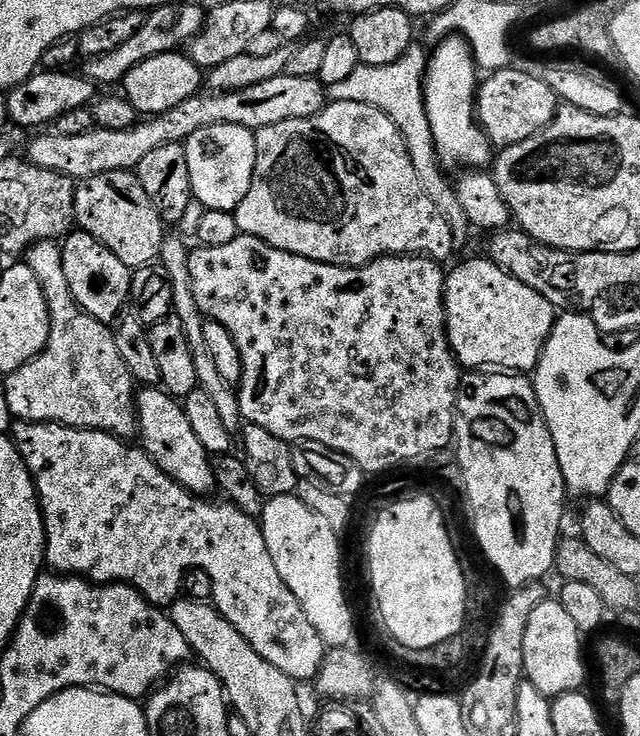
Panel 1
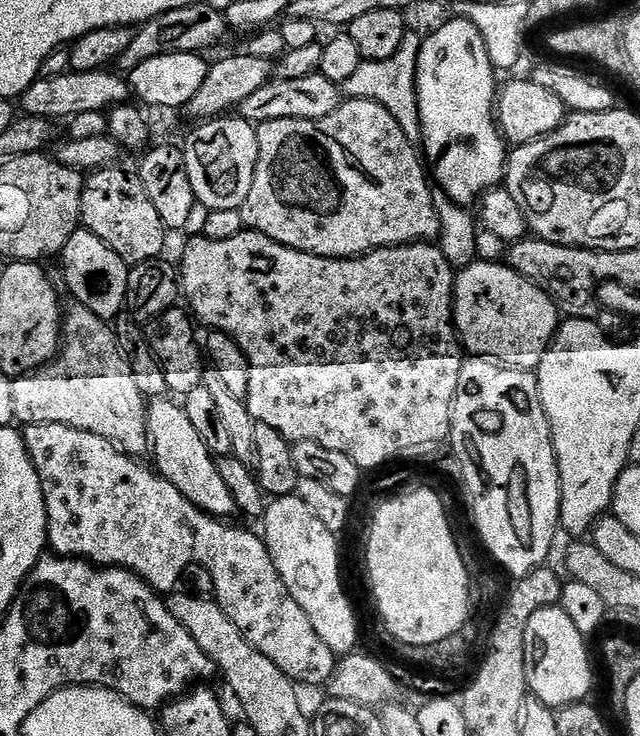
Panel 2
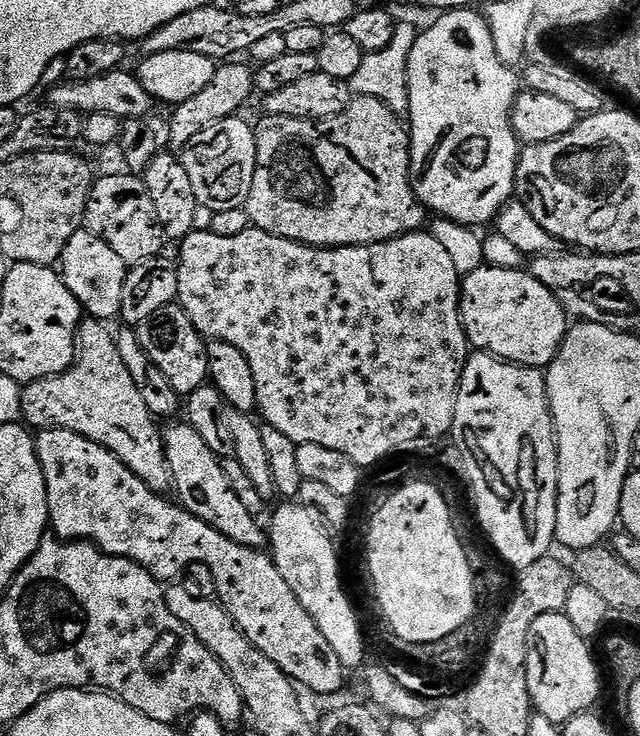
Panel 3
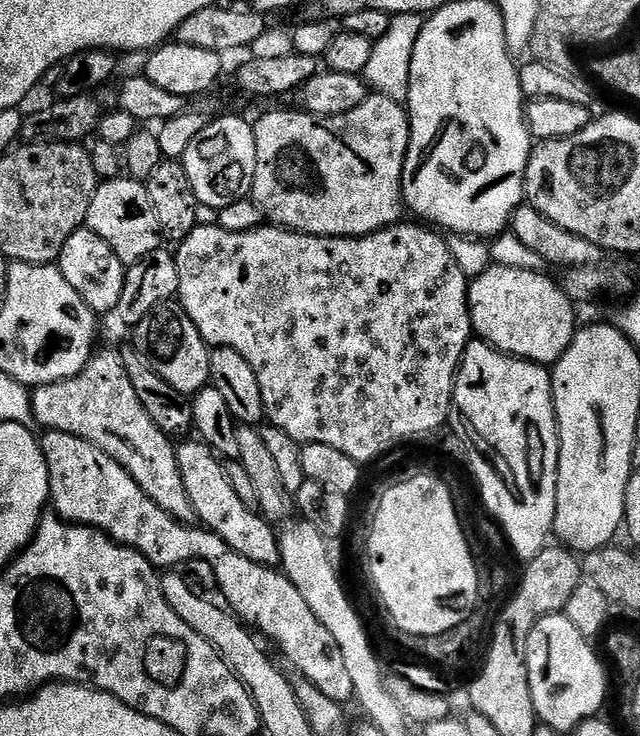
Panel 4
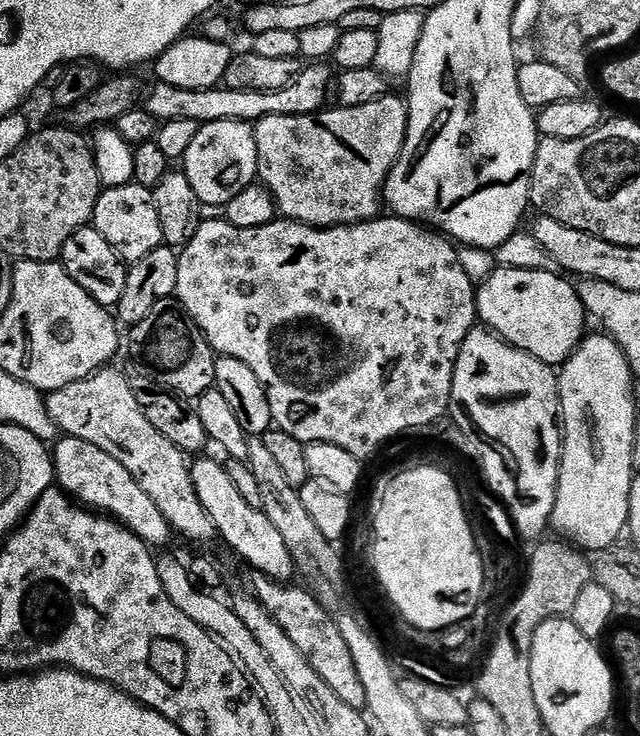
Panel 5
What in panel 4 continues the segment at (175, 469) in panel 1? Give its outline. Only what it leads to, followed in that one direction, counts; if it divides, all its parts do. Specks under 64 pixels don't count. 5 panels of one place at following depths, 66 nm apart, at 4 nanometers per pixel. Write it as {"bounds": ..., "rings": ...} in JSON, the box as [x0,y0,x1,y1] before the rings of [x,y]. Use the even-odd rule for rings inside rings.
{"bounds":[176,438,280,566],"rings":[[[188,438],[177,443],[176,457],[178,458],[178,470],[182,470],[182,482],[186,486],[186,494],[190,494],[190,506],[194,506],[196,511],[197,521],[209,532],[221,536],[238,554],[267,566],[279,565],[280,537],[277,529],[272,529],[275,527],[269,521],[265,520],[259,512],[250,511],[246,502],[242,502],[242,498],[238,498],[238,494],[234,494],[234,486],[230,486],[230,482],[226,478],[221,457],[217,456],[207,444],[196,438]]]}

